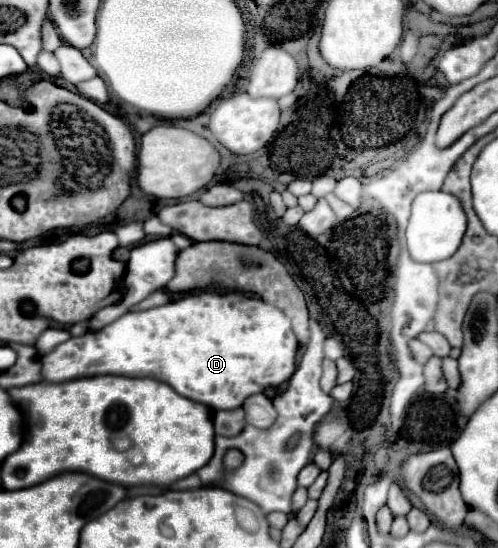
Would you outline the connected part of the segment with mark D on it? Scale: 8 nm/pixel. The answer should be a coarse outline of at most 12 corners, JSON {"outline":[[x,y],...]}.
{"outline":[[239,291],[125,313],[43,381],[157,377],[213,409],[295,373],[289,317]]}

